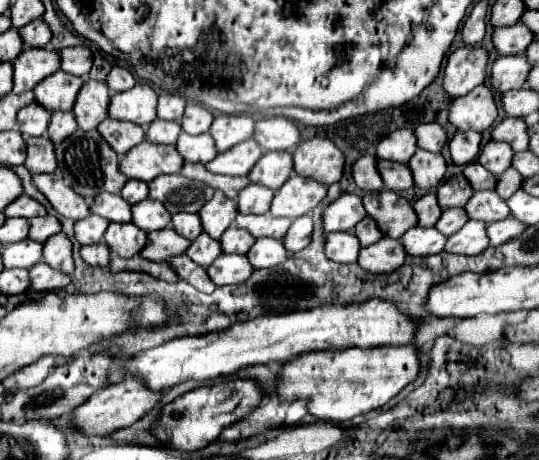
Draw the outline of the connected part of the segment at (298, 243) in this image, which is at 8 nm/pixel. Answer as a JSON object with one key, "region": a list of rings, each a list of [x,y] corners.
{"region":[[[302,215],[300,219],[294,219],[294,223],[290,225],[282,243],[288,253],[296,253],[296,251],[304,249],[310,243],[310,239],[312,239],[312,219],[310,219],[310,215]]]}

